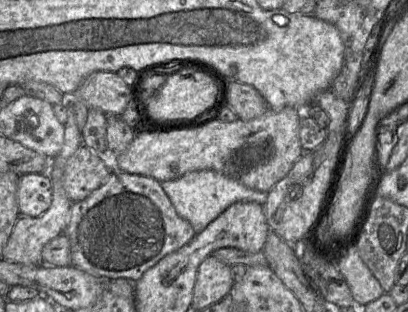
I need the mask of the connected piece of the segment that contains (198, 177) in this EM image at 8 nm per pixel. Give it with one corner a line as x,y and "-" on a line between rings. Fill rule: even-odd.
214,170
188,172
178,179
160,182
160,185
178,215
192,225
196,234
202,232
210,222
236,202
252,201
264,205
268,193
250,189

